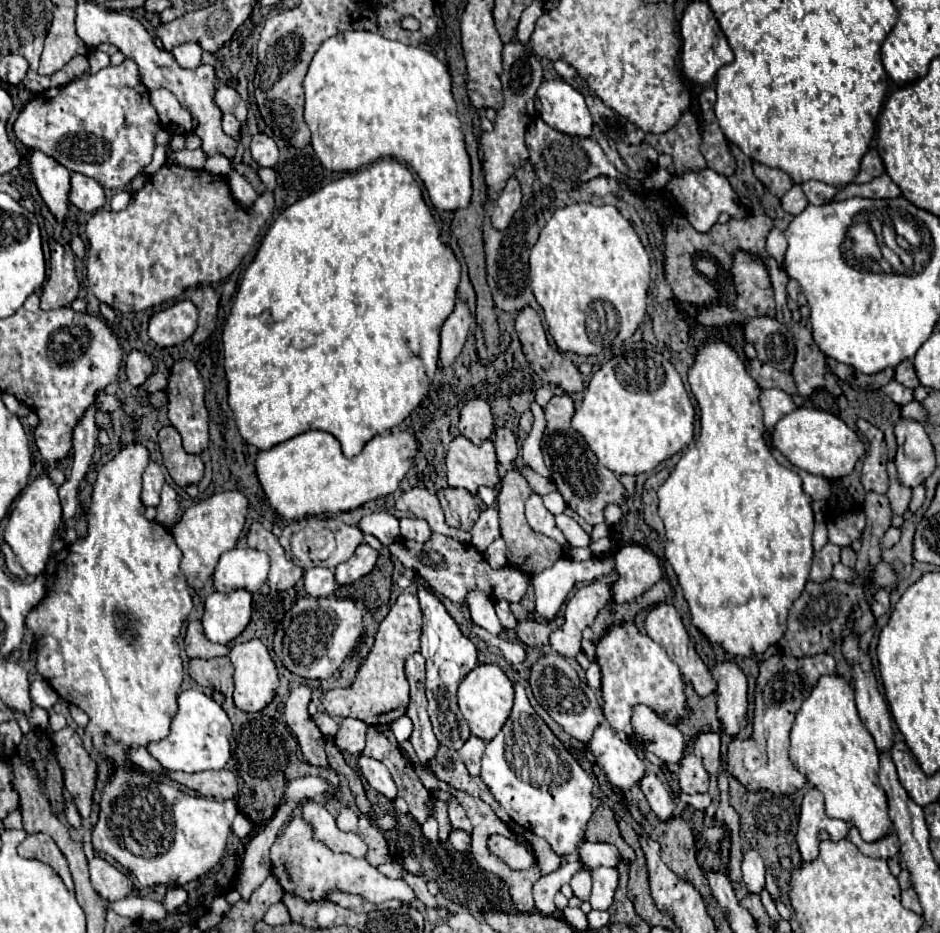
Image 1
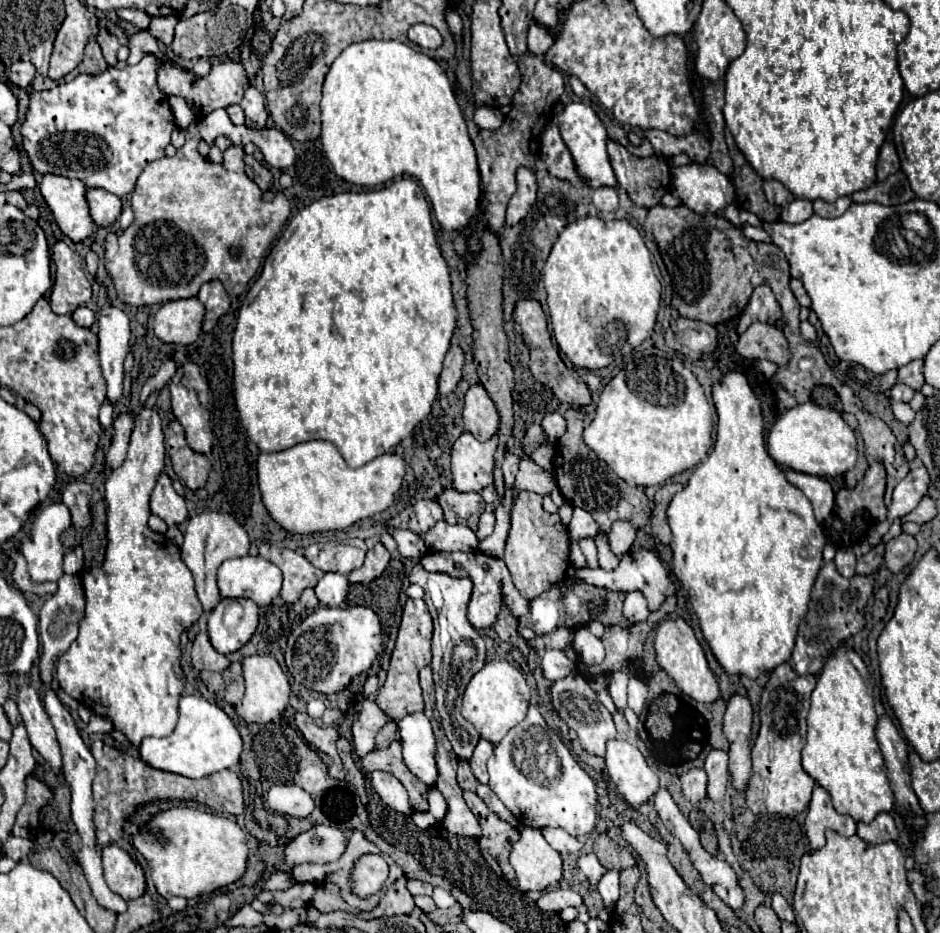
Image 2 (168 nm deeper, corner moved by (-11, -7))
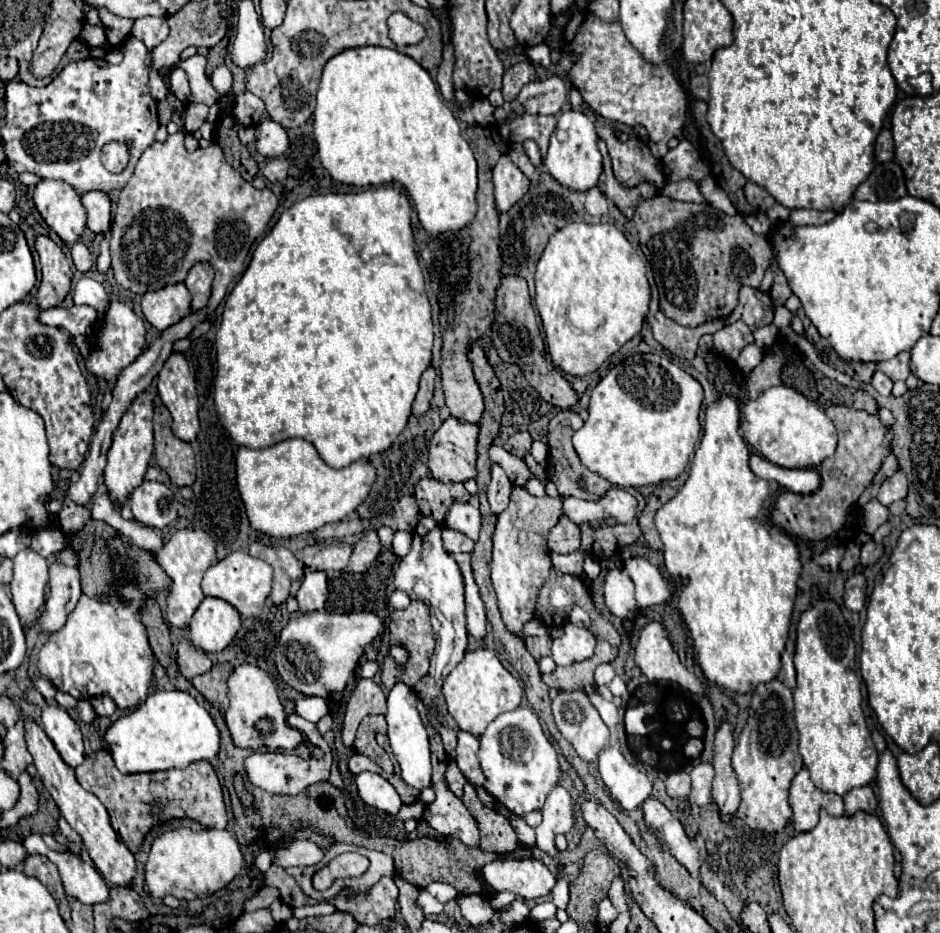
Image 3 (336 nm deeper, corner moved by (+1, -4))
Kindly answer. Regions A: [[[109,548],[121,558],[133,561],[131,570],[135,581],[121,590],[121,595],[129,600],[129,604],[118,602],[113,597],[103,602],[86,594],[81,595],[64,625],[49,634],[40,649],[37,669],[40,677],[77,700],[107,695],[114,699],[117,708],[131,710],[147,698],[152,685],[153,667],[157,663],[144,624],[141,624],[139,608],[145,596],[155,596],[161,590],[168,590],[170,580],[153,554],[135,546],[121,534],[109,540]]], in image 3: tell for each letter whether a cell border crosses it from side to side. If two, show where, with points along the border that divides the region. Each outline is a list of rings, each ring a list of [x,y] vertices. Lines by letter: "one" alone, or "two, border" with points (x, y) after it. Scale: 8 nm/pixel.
A: one

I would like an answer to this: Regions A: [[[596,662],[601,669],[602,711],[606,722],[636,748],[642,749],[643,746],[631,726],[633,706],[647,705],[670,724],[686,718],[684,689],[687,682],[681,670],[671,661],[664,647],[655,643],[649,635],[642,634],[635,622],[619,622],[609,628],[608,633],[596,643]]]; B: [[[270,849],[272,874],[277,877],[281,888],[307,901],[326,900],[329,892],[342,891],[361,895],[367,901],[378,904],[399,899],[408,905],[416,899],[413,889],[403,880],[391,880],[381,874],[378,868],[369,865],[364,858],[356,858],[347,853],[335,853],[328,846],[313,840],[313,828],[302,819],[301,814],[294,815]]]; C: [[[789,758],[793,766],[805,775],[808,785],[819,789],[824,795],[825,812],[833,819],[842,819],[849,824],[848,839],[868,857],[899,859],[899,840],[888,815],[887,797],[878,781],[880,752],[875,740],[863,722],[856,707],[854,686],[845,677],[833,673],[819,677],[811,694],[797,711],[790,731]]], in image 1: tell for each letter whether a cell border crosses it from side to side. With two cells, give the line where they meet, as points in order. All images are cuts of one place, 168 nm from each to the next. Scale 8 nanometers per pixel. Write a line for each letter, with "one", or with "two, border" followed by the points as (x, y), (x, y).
A: one
B: one
C: two, border (850, 826), (853, 825), (867, 841), (875, 840), (884, 834), (892, 832)

